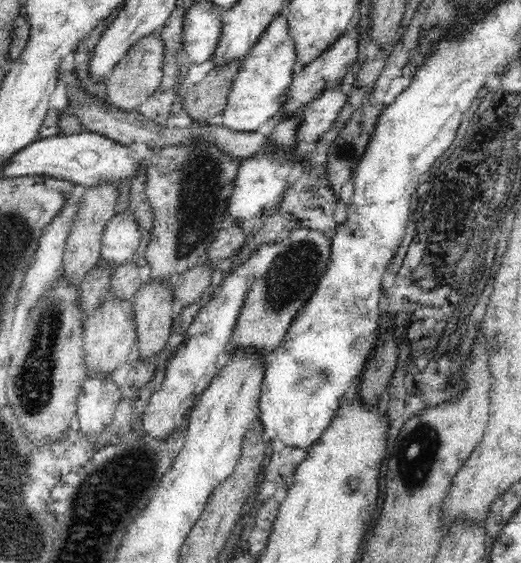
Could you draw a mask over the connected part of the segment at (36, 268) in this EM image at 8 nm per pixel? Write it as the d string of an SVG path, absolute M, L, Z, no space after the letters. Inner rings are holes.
M78 203L68 206L62 205L54 220L44 227L41 234L38 248L34 255L34 262L28 267L22 281L22 290L18 292L18 304L22 304L26 296L28 310L34 308L34 302L46 294L46 286L54 282L62 267L63 254L66 246L67 235L70 234L70 222L74 219L75 211L78 210Z

